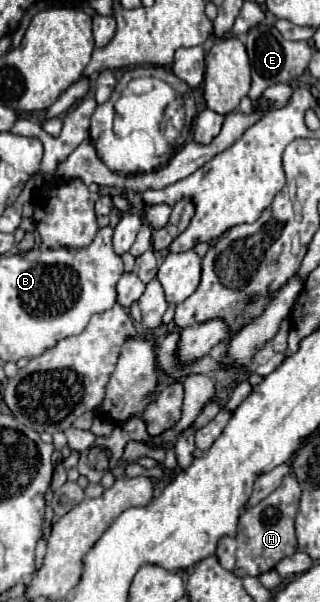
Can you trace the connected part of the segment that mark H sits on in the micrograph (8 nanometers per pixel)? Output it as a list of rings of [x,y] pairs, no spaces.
[[[286,475],[284,483],[270,493],[266,499],[262,499],[258,505],[248,507],[240,517],[240,539],[238,537],[224,537],[218,543],[216,557],[220,565],[228,571],[232,571],[238,577],[260,577],[262,573],[274,569],[284,557],[290,557],[296,553],[298,541],[294,531],[294,519],[298,515],[302,489],[294,475]]]

